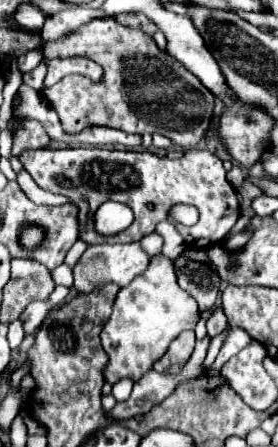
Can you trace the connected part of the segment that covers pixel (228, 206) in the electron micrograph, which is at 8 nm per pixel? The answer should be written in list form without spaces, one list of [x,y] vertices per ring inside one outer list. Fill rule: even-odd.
[[[44,147],[44,149],[24,151],[20,155],[20,161],[42,189],[66,195],[74,201],[74,205],[80,209],[78,215],[80,239],[86,241],[88,245],[140,241],[146,233],[152,233],[160,221],[168,219],[172,205],[184,203],[184,205],[194,205],[200,213],[200,219],[192,227],[176,223],[176,229],[184,237],[190,249],[206,249],[222,241],[240,217],[236,191],[226,181],[226,171],[222,167],[222,161],[210,151],[186,151],[186,155],[180,159],[168,159],[166,155],[160,157],[150,151]],[[104,201],[122,201],[132,207],[136,217],[128,229],[108,239],[96,233],[92,217]],[[148,203],[154,203],[154,209],[148,209]]]

